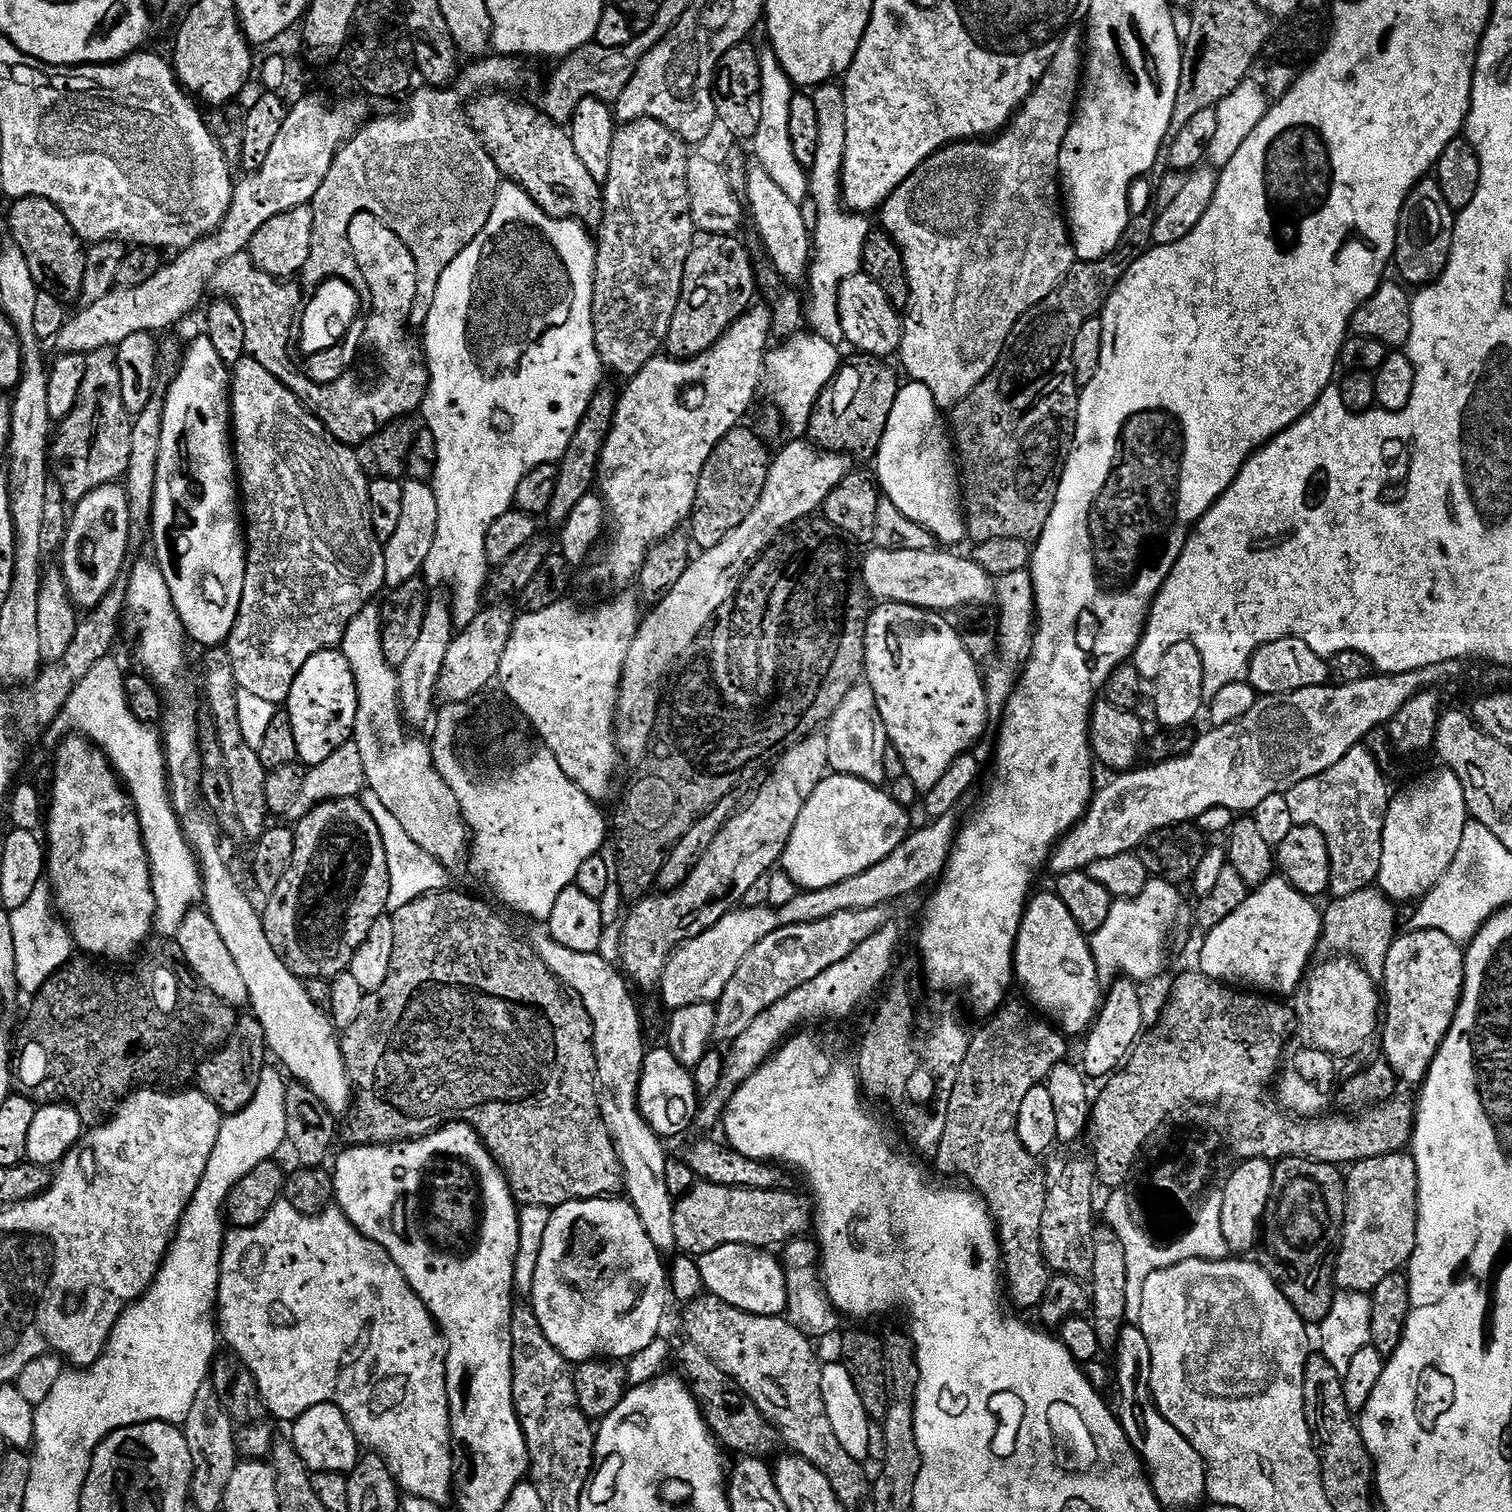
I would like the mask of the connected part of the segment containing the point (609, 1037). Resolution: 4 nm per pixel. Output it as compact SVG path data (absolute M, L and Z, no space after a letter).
M540 930L530 936L530 943L549 970L584 1004L592 1023L600 1112L604 1115L614 1146L618 1150L618 1158L622 1162L623 1191L638 1218L642 1218L642 1226L646 1234L650 1234L650 1242L654 1242L661 1253L668 1254L668 1251L676 1248L676 1205L670 1190L666 1190L666 1162L670 1156L669 1153L664 1153L665 1141L656 1135L652 1125L647 1124L640 1113L640 1075L644 1069L646 1047L644 1048L644 1032L640 1029L640 1012L632 997L633 989L623 971L615 963L612 965L610 961L603 960L603 955L566 950L566 946L559 944L547 930Z

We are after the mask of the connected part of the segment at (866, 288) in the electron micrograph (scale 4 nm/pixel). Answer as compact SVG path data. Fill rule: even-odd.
M866 274L846 278L842 290L838 290L838 314L842 318L844 339L856 347L857 353L873 358L892 358L899 353L904 322L901 313L888 301L886 294L882 294L882 286L878 286L874 278Z

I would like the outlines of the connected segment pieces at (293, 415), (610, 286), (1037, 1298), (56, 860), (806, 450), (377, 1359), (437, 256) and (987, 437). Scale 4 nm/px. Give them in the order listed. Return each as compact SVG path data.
M245 358L239 360L230 372L230 424L234 429L234 463L238 469L238 488L242 493L242 520L246 525L246 547L248 549L248 565L246 566L246 582L242 590L242 606L240 617L236 620L236 628L228 635L226 647L230 658L234 658L234 676L240 684L240 690L250 690L258 698L277 706L288 703L288 695L294 686L294 678L298 678L298 670L327 648L336 648L344 639L348 624L361 612L367 604L373 603L380 591L386 588L386 558L384 544L376 536L370 514L370 494L368 486L370 478L362 470L355 451L349 445L335 440L326 430L326 426L314 413L304 407L287 386L266 366L258 361Z
M657 120L621 123L610 150L610 174L603 187L603 220L596 230L596 262L592 325L600 363L616 374L631 378L647 361L655 359L668 339L685 277L686 258L696 237L692 201L688 197L689 145Z
M1011 1004L1001 1008L985 1023L988 1025L980 1033L972 1036L970 1050L966 1050L966 1062L962 1062L962 1074L950 1102L944 1140L934 1157L934 1163L945 1168L952 1176L960 1175L962 1179L969 1180L964 1182L971 1185L988 1203L1000 1237L1007 1295L1011 1303L1013 1300L1018 1307L1036 1310L1044 1303L1044 1296L1054 1275L1044 1257L1042 1244L1042 1216L1046 1214L1050 1180L1044 1177L1041 1161L1031 1156L1026 1146L1022 1146L1022 1138L1018 1138L1018 1110L1022 1110L1022 1098L1030 1094L1032 1087L1045 1083L1054 1066L1065 1063L1067 1056L1064 1055L1068 1052L1069 1041L1035 1011Z
M69 734L63 737L59 744L60 750L56 754L57 760L54 760L56 780L53 798L46 812L46 829L48 828L48 836L46 835L46 876L54 893L54 907L64 923L68 925L68 931L72 934L73 945L79 951L80 948L84 951L81 953L92 958L99 958L101 961L108 960L104 962L128 960L140 947L143 949L149 943L156 923L156 898L152 892L152 863L148 860L148 850L144 845L144 834L140 829L140 818L136 813L136 806L132 802L132 797L128 795L123 783L116 775L116 769L112 767L112 761L101 748L97 748L83 734Z
M789 439L788 445L781 450L777 456L773 455L768 467L768 477L766 486L762 490L762 498L758 506L748 517L743 520L718 546L703 549L689 563L688 569L678 578L678 582L673 588L669 588L664 593L662 599L655 605L652 613L645 615L640 624L639 631L636 632L634 642L628 651L626 666L620 678L620 698L616 701L616 719L614 721L614 739L623 755L628 756L633 762L639 762L644 759L652 738L652 733L656 731L656 718L658 715L658 703L652 697L652 675L660 672L663 668L668 668L688 647L695 645L701 638L701 633L709 622L711 616L715 614L720 606L727 600L737 595L737 589L741 586L745 572L760 553L766 550L767 546L777 535L787 528L791 528L800 520L807 520L815 517L821 511L830 494L844 481L849 474L849 457L839 452L818 451L815 444L807 439Z
M286 1199L279 1200L266 1214L266 1218L253 1228L238 1228L227 1233L224 1240L224 1253L220 1263L220 1291L218 1293L218 1328L222 1340L233 1348L235 1359L240 1360L254 1374L260 1397L266 1401L266 1408L280 1420L295 1422L310 1406L333 1404L346 1414L352 1423L356 1439L365 1449L375 1455L384 1457L392 1477L407 1495L426 1498L430 1502L447 1505L453 1499L452 1494L452 1427L450 1426L450 1410L448 1409L448 1391L446 1390L446 1358L448 1357L443 1335L436 1327L435 1320L428 1313L428 1308L414 1294L414 1290L406 1282L402 1270L390 1258L383 1245L366 1238L346 1218L339 1207L329 1207L319 1216L307 1216Z
M490 54L468 64L470 65L466 67L463 65L457 73L454 87L417 87L407 97L408 109L401 116L369 119L336 152L330 174L326 174L326 182L318 186L318 194L314 194L310 205L313 212L313 240L309 260L302 271L305 289L308 287L309 290L315 290L325 280L341 275L340 267L344 260L352 260L352 247L348 237L350 222L358 214L369 212L387 228L394 230L398 238L402 238L414 258L418 290L412 307L411 323L416 326L424 325L430 314L430 306L434 306L434 294L438 294L438 282L442 282L442 274L446 274L446 266L450 266L450 262L454 262L454 258L458 258L458 254L462 254L462 250L466 250L466 246L470 246L470 242L478 238L490 218L502 183L500 171L484 149L480 135L468 123L465 102L477 95L512 90L524 78L525 61L521 57Z
M1150 208L1140 216L1133 215L1116 251L1097 260L1073 264L1067 278L1016 323L992 373L961 404L951 409L950 435L964 471L962 495L968 536L974 538L976 544L990 542L990 538L1018 538L1029 542L1040 539L1046 518L1050 518L1050 510L1054 510L1058 486L1062 482L1062 474L1068 465L1076 437L1080 392L1074 370L1074 338L1078 338L1078 330L1082 330L1086 321L1103 313L1104 303L1118 282L1122 282L1126 270L1130 270L1130 266L1134 266L1134 262L1138 262L1138 258L1142 258L1142 254L1153 247L1155 221L1156 212Z

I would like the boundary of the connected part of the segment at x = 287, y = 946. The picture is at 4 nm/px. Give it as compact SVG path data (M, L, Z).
M360 798L331 800L300 819L294 828L296 849L290 870L286 870L286 878L267 897L268 909L262 912L270 946L274 946L288 969L305 982L314 978L331 982L338 974L349 971L358 946L370 934L370 926L389 911L390 870L386 846L374 812L362 801Z

